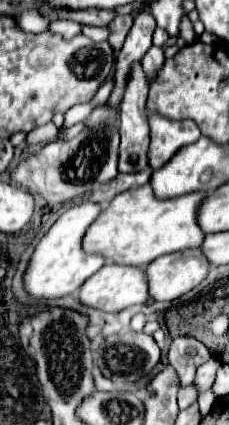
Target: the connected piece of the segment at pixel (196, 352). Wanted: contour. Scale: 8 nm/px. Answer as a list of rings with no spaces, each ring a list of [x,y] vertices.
[[[175,337],[169,349],[169,365],[179,373],[183,387],[195,377],[195,369],[211,359],[211,351],[193,337]]]

